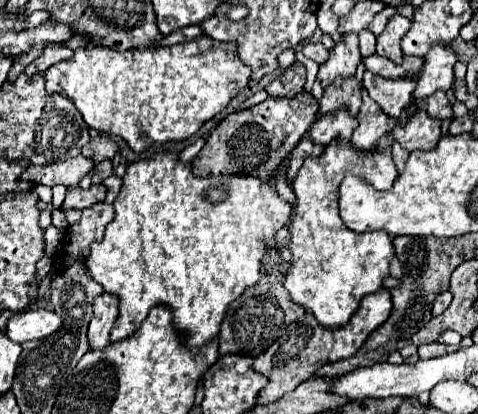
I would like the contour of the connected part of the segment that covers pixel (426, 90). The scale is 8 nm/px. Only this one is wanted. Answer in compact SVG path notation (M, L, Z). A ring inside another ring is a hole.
M436 44L428 50L424 56L424 68L416 82L414 98L422 100L436 90L450 90L454 82L454 64L456 64L456 52L450 46Z

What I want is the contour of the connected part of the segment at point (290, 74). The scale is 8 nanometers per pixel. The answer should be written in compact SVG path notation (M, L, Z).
M296 62L296 64L292 64L288 70L284 70L282 76L278 76L276 80L272 80L272 82L266 86L266 92L268 92L270 96L274 96L274 98L294 96L294 94L302 92L304 82L306 82L306 68L304 68L304 64Z

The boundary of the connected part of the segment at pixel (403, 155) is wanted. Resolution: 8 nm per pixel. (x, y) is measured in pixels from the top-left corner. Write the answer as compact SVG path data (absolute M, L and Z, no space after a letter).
M394 142L394 144L392 144L392 158L394 158L394 164L396 164L398 172L402 172L402 170L404 170L404 166L406 166L408 152L406 152L402 146L398 146L398 142Z

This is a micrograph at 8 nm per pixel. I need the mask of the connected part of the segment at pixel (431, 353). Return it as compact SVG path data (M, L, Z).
M430 342L430 344L422 344L418 348L418 356L420 358L438 358L438 356L444 356L444 354L450 354L456 350L458 350L458 346L446 346L440 342Z

